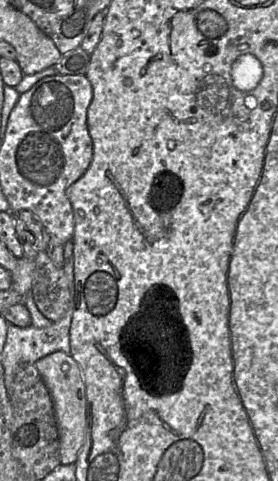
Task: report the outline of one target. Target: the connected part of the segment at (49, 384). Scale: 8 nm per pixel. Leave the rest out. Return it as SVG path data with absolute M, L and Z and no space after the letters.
M56 351L44 356L34 364L39 371L53 401L59 434L61 464L75 463L83 445L87 428L87 400L83 375L70 354Z

